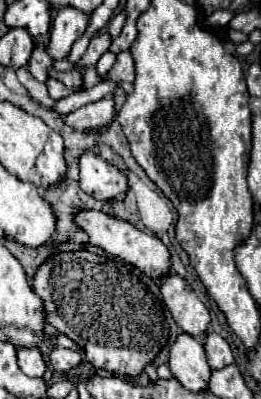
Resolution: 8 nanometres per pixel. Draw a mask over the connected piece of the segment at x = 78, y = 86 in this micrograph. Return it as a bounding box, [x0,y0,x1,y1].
[50,69,82,91]

